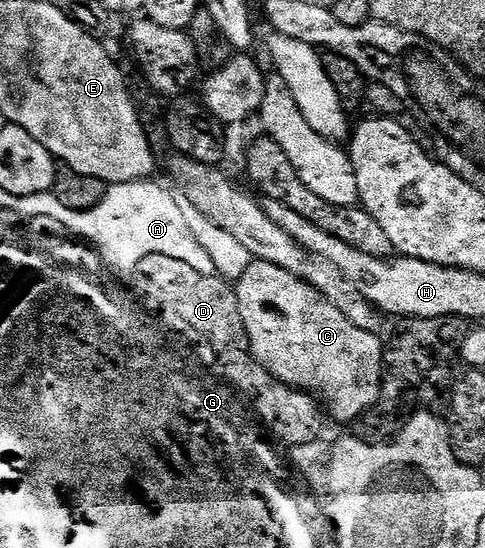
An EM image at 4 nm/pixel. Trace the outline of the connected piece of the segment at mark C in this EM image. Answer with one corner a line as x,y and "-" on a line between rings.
250,261
235,289
249,352
273,378
313,395
334,423
352,423
374,405
373,401
378,401
385,352
382,339
374,331
355,328
355,324
351,324
351,320
347,320
347,316
332,306
323,294
311,288
311,284
270,262

